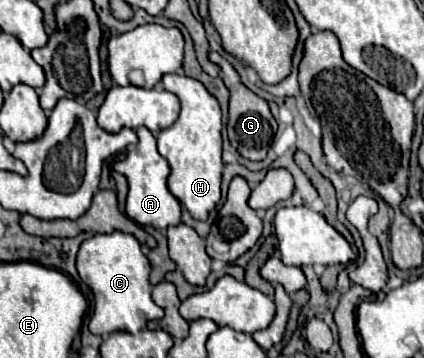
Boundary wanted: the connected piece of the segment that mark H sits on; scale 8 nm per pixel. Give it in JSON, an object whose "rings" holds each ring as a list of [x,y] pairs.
{"rings":[[[169,73],[163,75],[161,85],[175,93],[181,101],[181,113],[179,119],[163,129],[157,137],[159,153],[169,161],[171,175],[169,175],[169,191],[179,199],[181,205],[189,209],[189,213],[195,219],[207,219],[209,211],[215,209],[215,205],[221,199],[221,181],[223,173],[223,161],[221,161],[221,107],[217,99],[205,89],[203,83],[197,79],[191,79],[187,75]]]}

